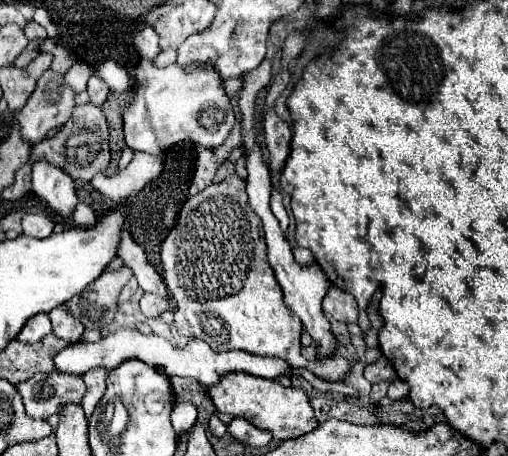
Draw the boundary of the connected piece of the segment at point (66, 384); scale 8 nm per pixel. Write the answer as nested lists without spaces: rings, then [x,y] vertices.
[[[35,373],[29,381],[17,385],[19,395],[23,397],[25,413],[33,419],[47,419],[53,413],[59,413],[67,401],[81,403],[85,393],[83,377],[71,373]]]

